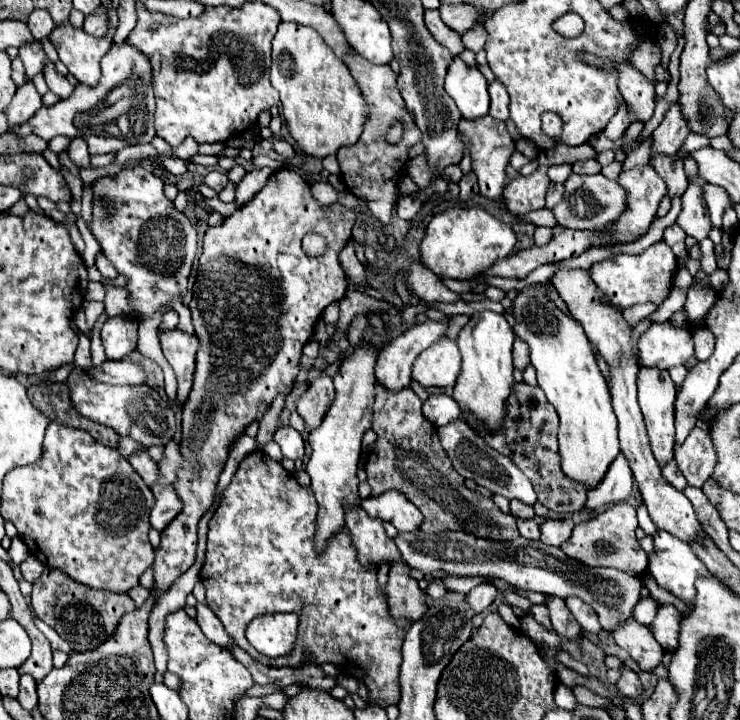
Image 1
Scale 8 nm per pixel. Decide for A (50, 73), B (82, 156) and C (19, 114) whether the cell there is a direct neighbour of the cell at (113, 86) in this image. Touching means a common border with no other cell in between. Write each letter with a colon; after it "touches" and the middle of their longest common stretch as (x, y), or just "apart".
A: touches (69, 94)
B: touches (84, 141)
C: touches (28, 119)

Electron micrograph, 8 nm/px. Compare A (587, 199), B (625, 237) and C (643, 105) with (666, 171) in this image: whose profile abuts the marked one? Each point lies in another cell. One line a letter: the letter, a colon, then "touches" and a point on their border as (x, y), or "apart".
A: apart
B: touches (660, 177)
C: apart

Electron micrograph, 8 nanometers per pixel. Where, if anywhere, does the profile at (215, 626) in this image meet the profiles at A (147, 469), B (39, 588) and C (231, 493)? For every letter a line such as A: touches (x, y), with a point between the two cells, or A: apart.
A: apart
B: apart
C: touches (220, 623)

